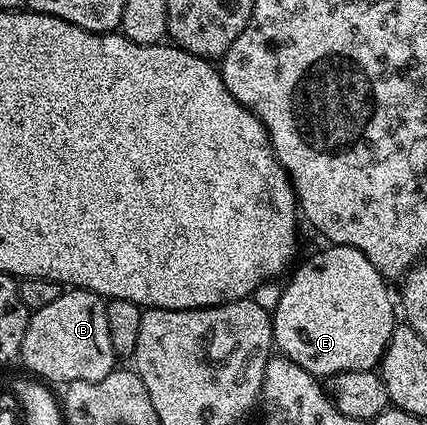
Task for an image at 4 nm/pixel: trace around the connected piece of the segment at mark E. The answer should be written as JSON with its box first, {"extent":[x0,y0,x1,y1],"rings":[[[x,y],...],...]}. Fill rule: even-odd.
{"extent":[271,244,397,378],"rings":[[[331,244],[315,252],[299,269],[290,273],[291,281],[283,288],[275,308],[271,312],[274,347],[287,356],[297,366],[316,378],[326,378],[333,374],[378,369],[389,338],[395,332],[397,304],[391,301],[391,292],[387,289],[388,281],[379,273],[377,266],[348,244]]]}

